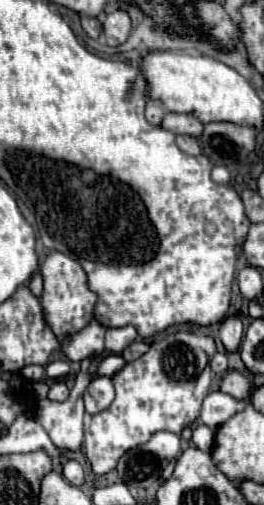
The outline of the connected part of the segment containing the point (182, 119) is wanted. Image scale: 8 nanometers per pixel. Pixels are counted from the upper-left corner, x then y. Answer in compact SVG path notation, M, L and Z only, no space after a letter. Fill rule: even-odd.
M167 114L161 124L165 130L173 134L187 134L187 136L201 136L203 124L191 114Z

